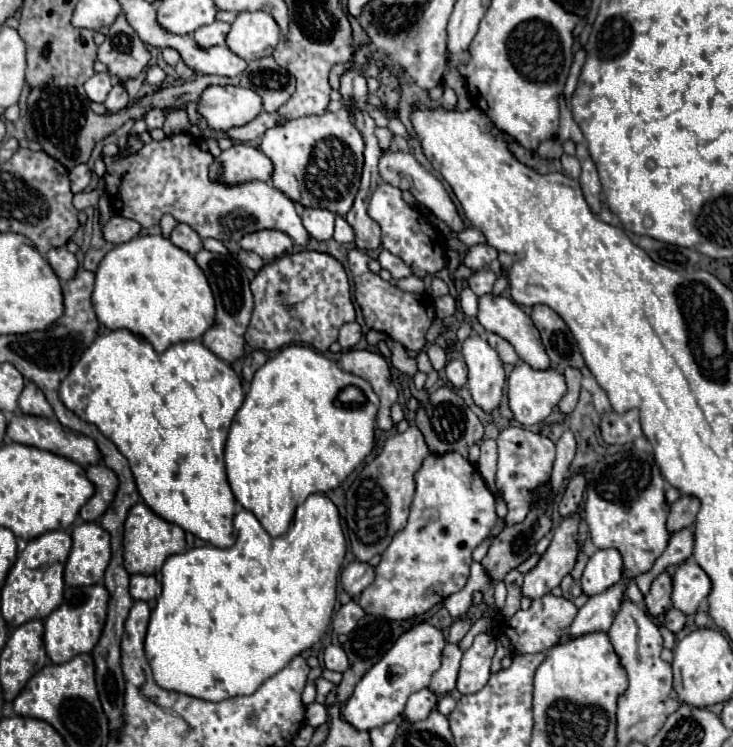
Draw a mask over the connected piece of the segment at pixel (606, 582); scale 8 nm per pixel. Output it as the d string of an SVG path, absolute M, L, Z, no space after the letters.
M600 549L590 557L584 575L580 579L580 585L584 593L592 597L618 583L622 577L622 569L624 563L618 549Z

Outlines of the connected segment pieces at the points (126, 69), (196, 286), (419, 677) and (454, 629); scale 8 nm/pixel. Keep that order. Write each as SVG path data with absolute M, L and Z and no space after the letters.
M120 15L108 29L104 43L98 47L98 61L102 61L112 75L122 77L124 81L136 77L148 67L150 53L124 15Z
M138 235L132 241L116 245L110 253L106 253L96 271L92 307L102 325L108 329L132 331L134 335L144 337L158 353L166 351L174 343L200 339L214 323L214 295L206 275L196 265L192 255L180 247L174 247L162 235Z
M420 623L410 631L406 631L404 635L400 635L400 639L392 645L392 649L356 685L352 697L342 709L344 719L358 731L370 731L374 727L394 721L404 711L408 697L428 687L432 673L440 667L444 645L446 639L442 631L438 631L430 623Z
M456 619L450 627L450 635L448 635L448 643L460 643L462 637L468 633L470 629L470 623L464 621L464 619Z

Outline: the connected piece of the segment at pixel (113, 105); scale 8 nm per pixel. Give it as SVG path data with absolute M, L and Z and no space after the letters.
M114 85L108 99L104 101L104 107L108 109L108 113L116 113L120 109L126 109L128 107L128 93L120 85Z

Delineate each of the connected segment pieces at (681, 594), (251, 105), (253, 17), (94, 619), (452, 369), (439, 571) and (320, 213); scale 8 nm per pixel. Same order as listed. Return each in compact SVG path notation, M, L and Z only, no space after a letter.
M686 561L672 575L672 605L684 615L692 615L700 601L708 597L710 587L712 583L704 569L694 561Z
M214 85L202 91L196 111L208 121L212 131L228 131L256 119L262 111L262 99L244 87Z
M264 11L240 13L226 35L226 45L248 63L272 55L278 41L280 27L274 17Z
M104 585L90 587L66 587L62 605L44 619L44 645L52 663L66 663L80 653L90 653L98 643L106 621L108 591Z
M454 357L452 361L448 361L448 365L446 365L446 379L448 379L448 383L454 389L460 389L460 387L466 385L466 375L468 375L466 363L460 357Z
M446 453L442 457L428 455L422 467L418 469L414 483L416 493L410 507L408 525L394 535L392 543L382 553L380 565L376 567L376 581L370 587L366 587L358 597L358 603L366 613L386 617L392 621L404 621L414 615L422 615L436 603L464 589L470 573L472 549L488 537L490 529L498 519L494 511L494 497L486 489L478 469L458 453Z
M306 207L304 213L302 213L302 221L304 221L306 231L308 231L314 239L318 239L318 241L332 239L334 219L336 219L336 215L334 215L332 211L326 211L326 209Z

